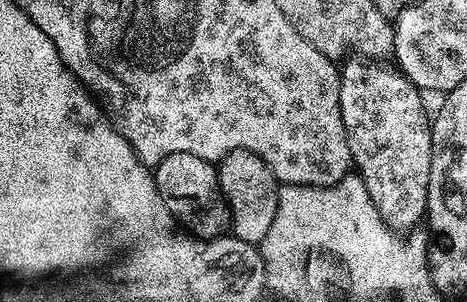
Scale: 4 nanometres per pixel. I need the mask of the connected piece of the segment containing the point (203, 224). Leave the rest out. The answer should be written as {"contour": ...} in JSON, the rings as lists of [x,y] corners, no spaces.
{"contour":[[[168,154],[153,169],[154,184],[166,200],[168,210],[178,219],[178,223],[195,236],[213,240],[230,228],[230,207],[222,196],[218,184],[218,170],[211,161],[196,158],[196,154]]]}

